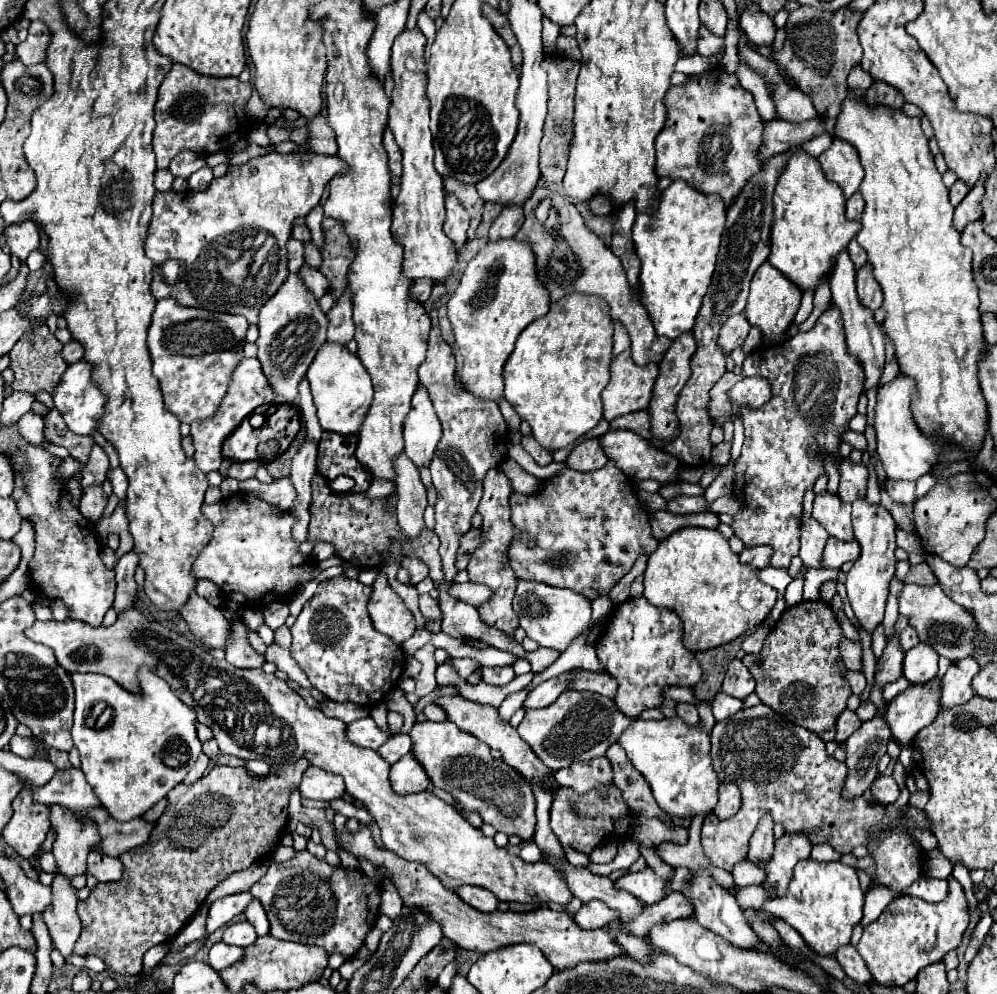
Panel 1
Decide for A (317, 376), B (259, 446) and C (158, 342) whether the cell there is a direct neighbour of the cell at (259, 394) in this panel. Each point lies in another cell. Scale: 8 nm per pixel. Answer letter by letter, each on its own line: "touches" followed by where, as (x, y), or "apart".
A: apart
B: touches (230, 435)
C: touches (222, 397)

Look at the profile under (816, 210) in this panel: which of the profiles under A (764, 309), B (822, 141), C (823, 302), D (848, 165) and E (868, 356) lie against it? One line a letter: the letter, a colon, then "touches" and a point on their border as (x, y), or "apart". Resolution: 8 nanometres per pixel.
A: touches (784, 275)
B: touches (807, 153)
C: touches (819, 284)
D: touches (830, 180)
E: touches (835, 262)

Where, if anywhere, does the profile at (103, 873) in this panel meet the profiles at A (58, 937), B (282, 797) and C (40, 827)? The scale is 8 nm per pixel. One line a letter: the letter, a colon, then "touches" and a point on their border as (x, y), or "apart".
A: apart
B: touches (119, 878)
C: apart

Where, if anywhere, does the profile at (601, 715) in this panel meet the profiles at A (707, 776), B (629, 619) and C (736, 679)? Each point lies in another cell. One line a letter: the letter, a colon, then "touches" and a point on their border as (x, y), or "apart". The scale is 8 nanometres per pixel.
A: touches (623, 730)
B: touches (621, 711)
C: apart

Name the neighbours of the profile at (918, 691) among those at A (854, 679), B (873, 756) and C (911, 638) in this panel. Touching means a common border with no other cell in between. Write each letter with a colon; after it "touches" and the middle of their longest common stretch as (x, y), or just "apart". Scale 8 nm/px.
A: apart
B: touches (887, 725)
C: apart

